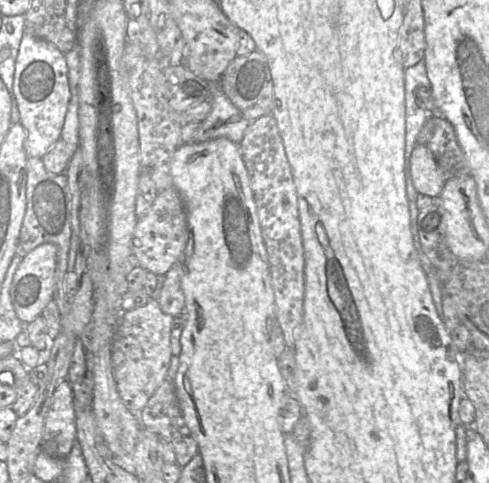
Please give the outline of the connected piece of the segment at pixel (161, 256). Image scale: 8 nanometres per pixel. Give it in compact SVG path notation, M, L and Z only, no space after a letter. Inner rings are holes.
M174 187L159 191L147 214L139 217L133 233L133 252L138 266L157 276L165 276L174 265L179 263L187 241L187 216L179 193Z

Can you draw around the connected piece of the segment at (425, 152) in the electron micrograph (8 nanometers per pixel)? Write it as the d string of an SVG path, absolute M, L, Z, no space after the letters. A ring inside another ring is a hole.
M426 144L416 145L409 165L411 180L418 194L438 198L447 180Z

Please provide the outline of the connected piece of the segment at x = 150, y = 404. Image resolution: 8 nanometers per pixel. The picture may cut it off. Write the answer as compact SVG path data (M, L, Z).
M164 380L140 411L141 425L172 444L178 465L184 467L199 454L198 443L184 420L171 380Z

